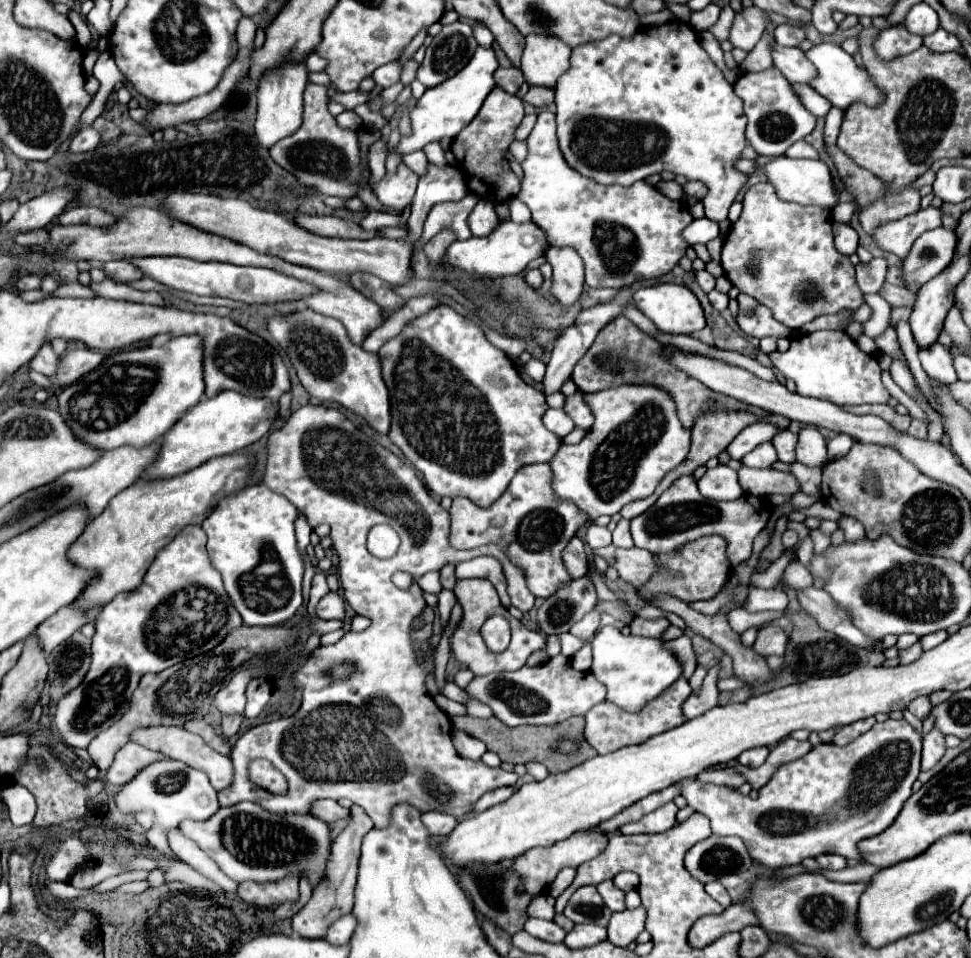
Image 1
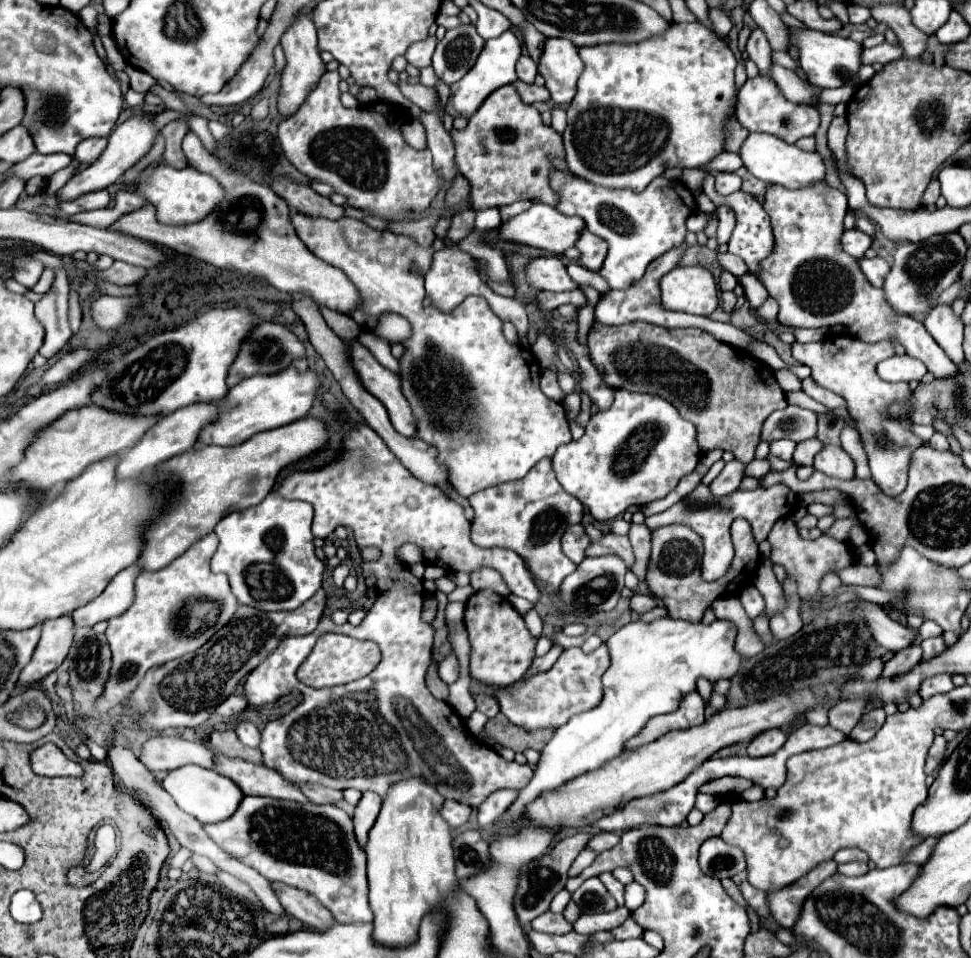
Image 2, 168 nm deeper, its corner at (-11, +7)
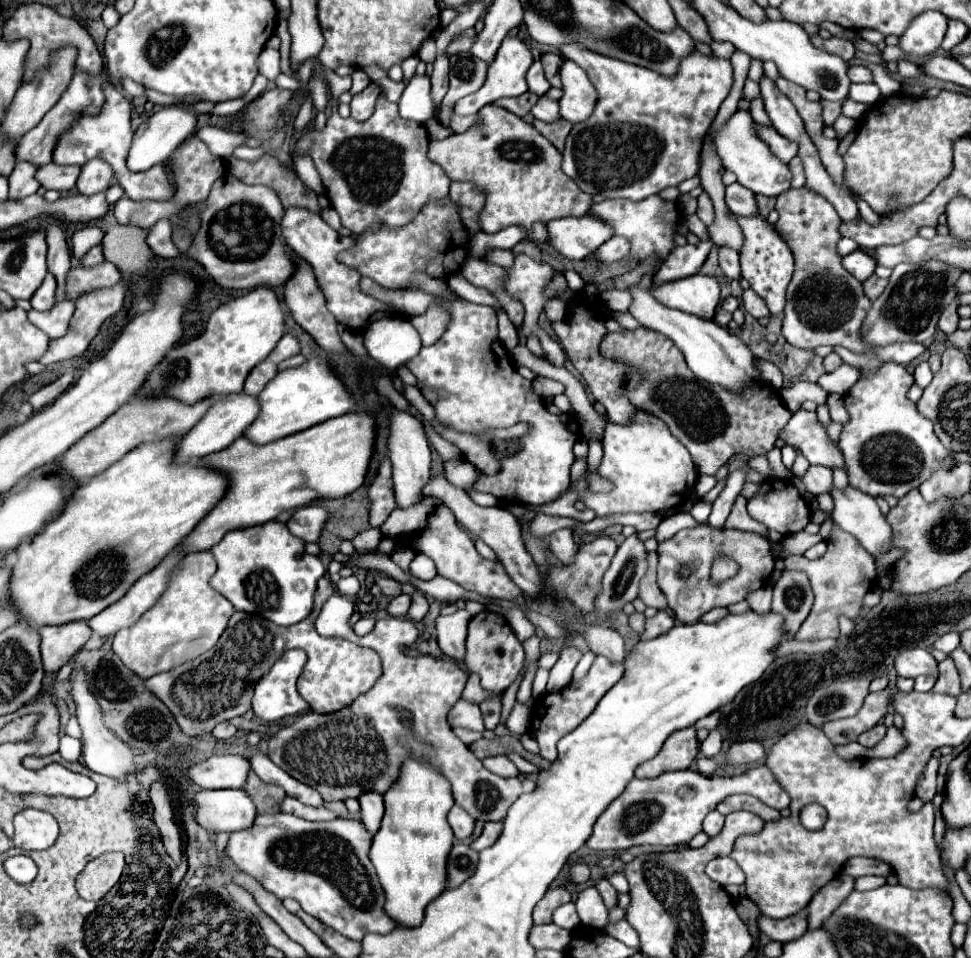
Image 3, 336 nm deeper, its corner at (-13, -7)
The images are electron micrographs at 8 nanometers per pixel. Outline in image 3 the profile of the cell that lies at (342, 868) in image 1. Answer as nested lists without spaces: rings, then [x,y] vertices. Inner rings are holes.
[[[363,792],[359,796],[359,802],[363,824],[367,824],[369,832],[377,832],[383,818],[383,796],[379,792]]]

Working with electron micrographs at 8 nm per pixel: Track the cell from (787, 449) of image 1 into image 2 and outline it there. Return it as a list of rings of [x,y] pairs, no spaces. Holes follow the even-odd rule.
[[[809,438],[809,440],[803,440],[797,444],[795,448],[795,454],[793,454],[793,460],[799,464],[799,466],[811,466],[813,464],[813,458],[817,454],[817,450],[821,450],[823,442],[817,440],[817,438]]]

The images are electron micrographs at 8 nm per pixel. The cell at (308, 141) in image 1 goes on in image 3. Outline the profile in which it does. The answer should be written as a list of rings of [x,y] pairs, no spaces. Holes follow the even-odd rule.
[[[379,96],[373,116],[365,122],[341,118],[333,110],[323,132],[313,128],[303,132],[295,156],[301,152],[311,154],[325,194],[341,216],[341,224],[357,236],[367,228],[409,224],[427,200],[449,194],[451,180],[439,164],[429,160],[427,150],[425,124],[401,118],[397,104]]]

